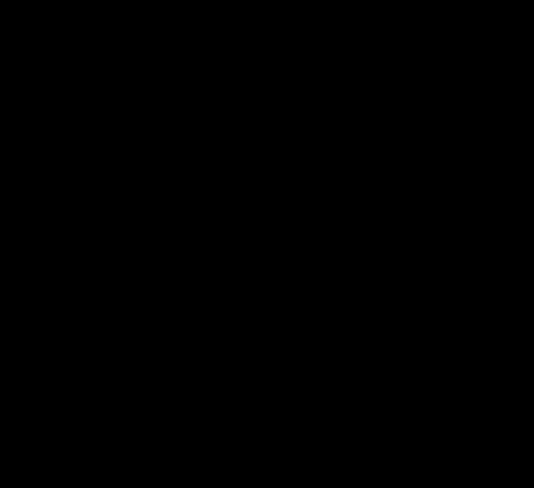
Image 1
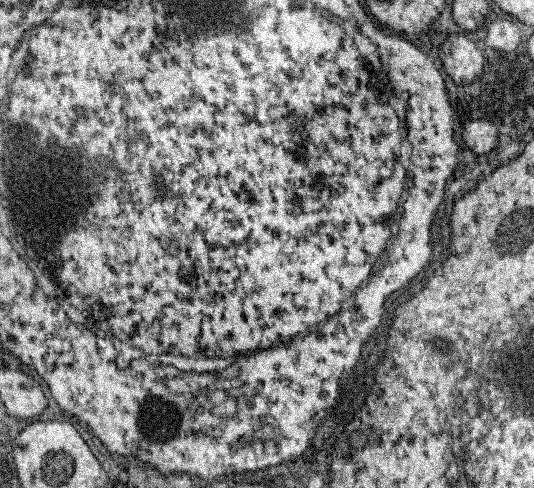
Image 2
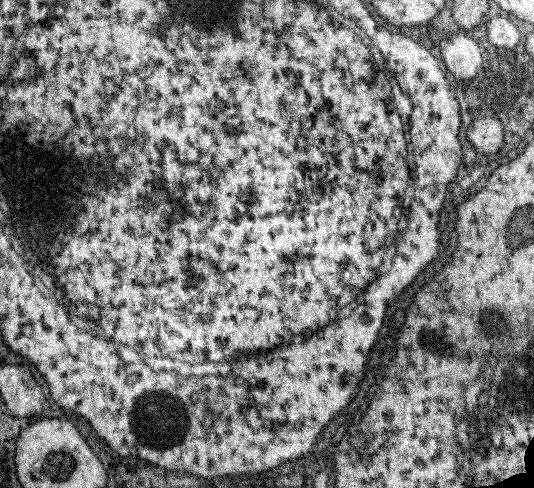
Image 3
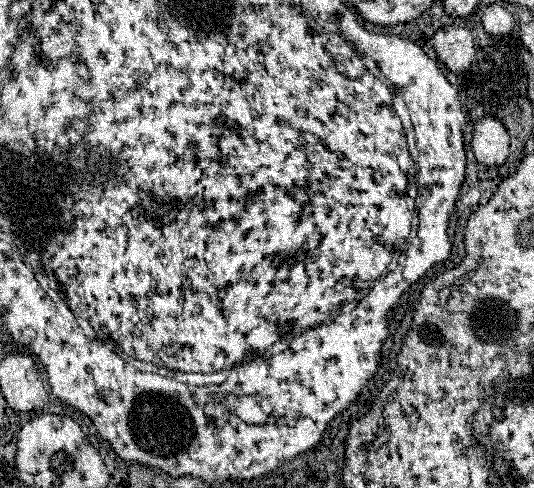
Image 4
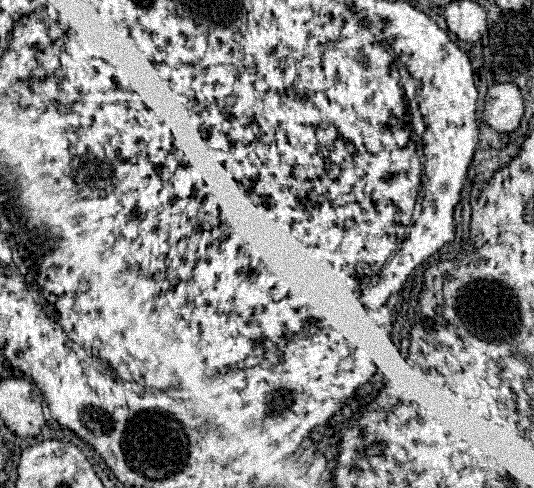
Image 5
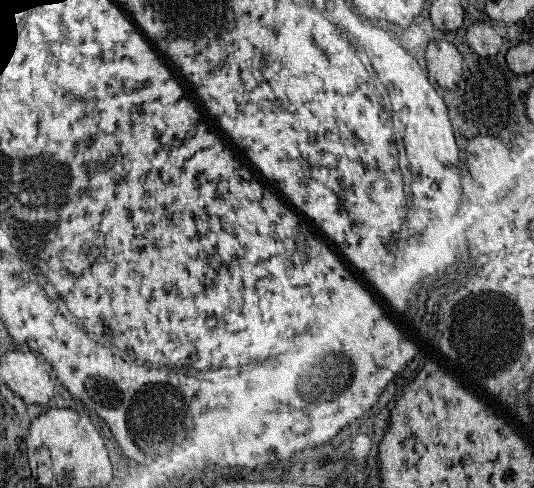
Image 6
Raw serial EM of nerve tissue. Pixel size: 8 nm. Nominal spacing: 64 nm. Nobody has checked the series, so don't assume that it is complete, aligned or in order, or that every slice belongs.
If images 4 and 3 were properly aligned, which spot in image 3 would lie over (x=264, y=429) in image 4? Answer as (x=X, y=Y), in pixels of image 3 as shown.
(x=260, y=430)

